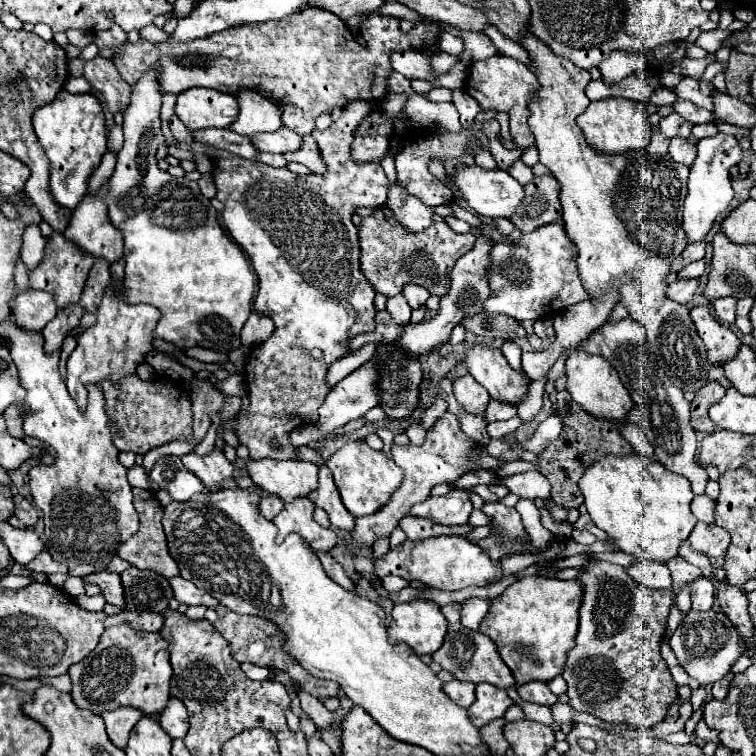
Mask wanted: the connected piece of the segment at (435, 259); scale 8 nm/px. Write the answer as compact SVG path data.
M379 206L359 224L361 272L367 276L377 294L397 296L407 282L427 288L431 294L443 296L449 290L449 272L455 262L475 246L475 236L457 234L445 222L431 224L423 232L407 232L387 206Z

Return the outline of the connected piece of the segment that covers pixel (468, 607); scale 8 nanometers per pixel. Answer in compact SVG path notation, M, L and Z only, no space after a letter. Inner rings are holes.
M469 598L461 604L461 622L471 628L477 630L481 624L481 618L487 614L489 606L491 606L491 598Z

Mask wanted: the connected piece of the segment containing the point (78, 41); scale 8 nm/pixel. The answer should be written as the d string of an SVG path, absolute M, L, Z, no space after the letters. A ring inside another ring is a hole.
M71 28L71 30L67 30L65 34L67 34L67 38L69 38L69 44L73 44L73 46L77 46L77 48L85 48L85 46L89 46L89 44L93 42L93 34L91 34L91 32L85 32L85 30L75 30L75 28Z

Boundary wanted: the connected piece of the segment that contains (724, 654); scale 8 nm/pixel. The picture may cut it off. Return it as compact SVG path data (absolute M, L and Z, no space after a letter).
M689 612L683 622L677 626L669 640L679 664L685 668L685 672L695 678L701 686L715 684L721 680L735 660L745 652L745 642L739 638L739 632L735 630L733 622L723 612Z

